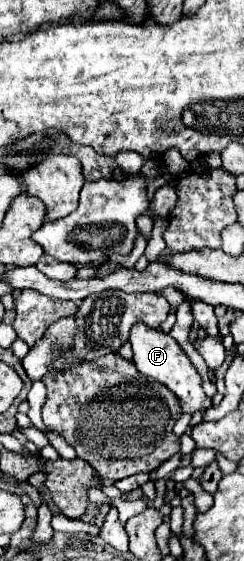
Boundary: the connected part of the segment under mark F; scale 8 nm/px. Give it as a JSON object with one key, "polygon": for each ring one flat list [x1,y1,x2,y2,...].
{"polygon":[[135,322,131,328,131,336,129,342,133,346,133,362,137,366,137,370,147,376,153,378,155,382,163,384,165,388,169,388,177,398,181,398,181,406,183,412,197,412,197,410,207,410,211,408,211,398,205,396,203,388,201,388,201,376,197,372,197,368,191,364,191,360,187,358,187,354,181,350,179,342,165,334,159,328,149,328,145,322]]}

